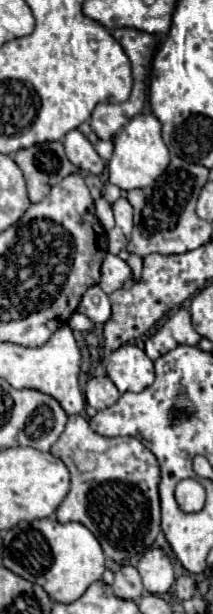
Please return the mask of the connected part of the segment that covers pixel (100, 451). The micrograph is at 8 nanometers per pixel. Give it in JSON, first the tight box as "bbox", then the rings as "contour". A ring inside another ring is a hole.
{"bbox":[50,415,160,563],"contour":[[[70,415],[64,433],[50,451],[64,461],[72,479],[70,493],[56,513],[60,523],[80,521],[100,541],[104,555],[118,563],[144,553],[154,543],[160,533],[160,467],[138,439],[106,439],[88,427],[86,417]]]}

